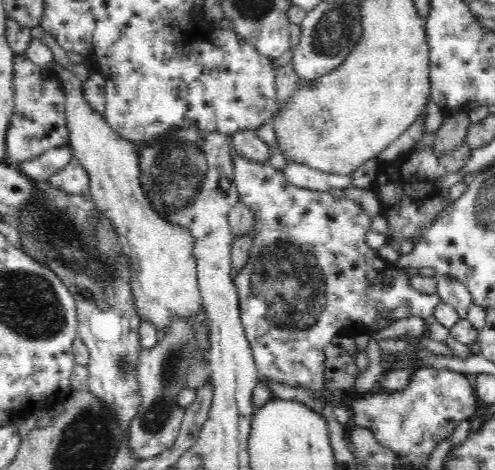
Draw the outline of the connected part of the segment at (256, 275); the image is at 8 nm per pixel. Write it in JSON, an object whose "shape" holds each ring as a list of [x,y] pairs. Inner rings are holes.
{"shape":[[[233,152],[233,182],[237,186],[240,200],[243,202],[255,216],[254,234],[252,248],[250,248],[249,260],[246,267],[238,270],[234,278],[234,284],[238,293],[239,307],[241,310],[241,323],[244,325],[245,335],[250,343],[252,356],[258,369],[259,378],[265,377],[288,386],[297,386],[298,388],[307,388],[322,392],[325,390],[325,348],[333,340],[334,335],[347,334],[355,336],[362,332],[368,332],[374,323],[378,321],[383,313],[389,313],[395,320],[401,318],[418,316],[425,319],[434,314],[434,308],[441,302],[438,293],[420,294],[416,292],[409,283],[411,272],[398,269],[395,264],[384,260],[378,251],[374,251],[366,243],[366,232],[368,232],[372,218],[356,203],[345,196],[334,197],[329,192],[320,190],[310,190],[294,186],[282,171],[272,167],[269,162],[252,162],[249,158],[242,158],[239,154]]]}

